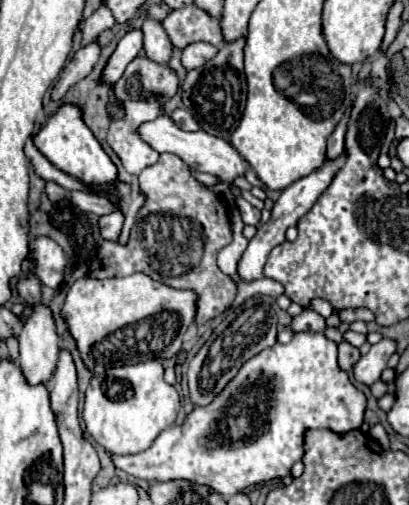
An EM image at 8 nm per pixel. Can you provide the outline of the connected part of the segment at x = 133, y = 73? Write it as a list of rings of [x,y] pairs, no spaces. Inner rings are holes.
[[[136,56],[124,76],[112,84],[114,96],[124,100],[158,100],[168,102],[178,90],[178,78],[168,66],[154,64],[148,58]]]

